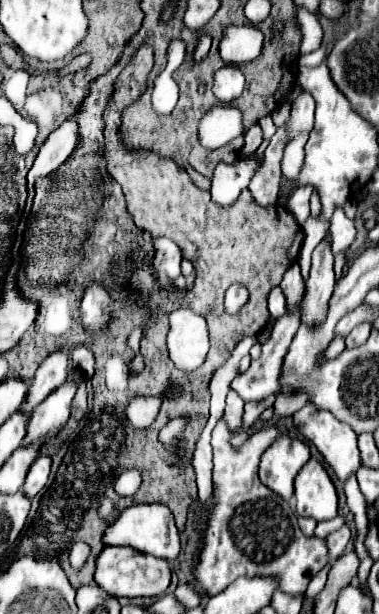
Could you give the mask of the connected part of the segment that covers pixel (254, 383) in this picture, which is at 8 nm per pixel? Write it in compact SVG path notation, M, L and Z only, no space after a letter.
M297 307L293 313L285 313L283 317L277 319L277 323L275 323L275 327L273 327L269 339L263 343L263 353L261 353L261 357L255 359L255 361L251 361L251 367L247 369L247 373L239 373L239 375L233 379L231 387L239 393L239 397L241 397L245 403L249 403L249 401L263 401L265 397L269 397L269 395L273 395L273 393L279 391L279 377L281 377L283 359L285 359L285 355L287 355L287 351L289 351L289 345L291 345L291 341L293 341L293 335L295 335L297 327L299 327L299 307Z

